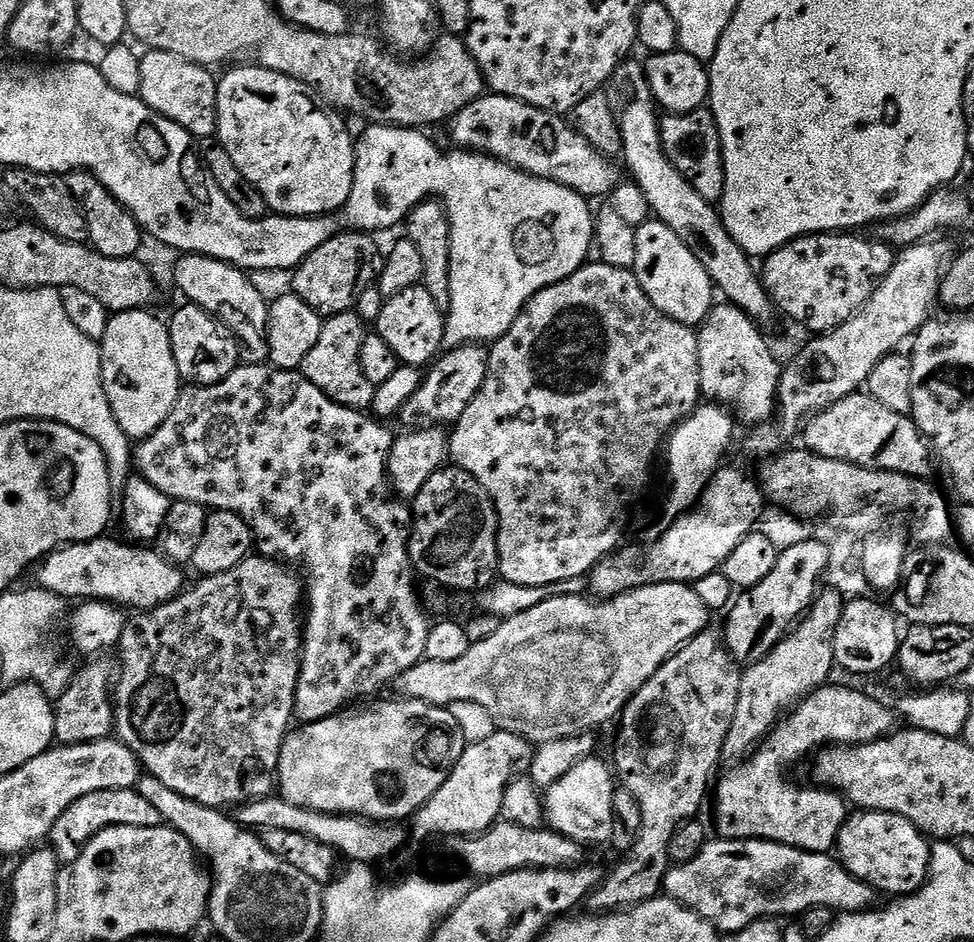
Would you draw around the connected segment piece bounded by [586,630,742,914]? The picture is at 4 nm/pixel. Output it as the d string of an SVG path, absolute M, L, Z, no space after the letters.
M705 630L684 644L644 685L628 700L618 717L620 729L616 732L616 764L614 776L619 787L628 788L642 810L642 830L634 846L623 857L624 864L605 875L604 881L588 897L586 904L593 913L607 914L635 908L647 900L655 900L664 887L664 876L670 867L670 842L680 825L695 820L701 814L704 799L709 799L710 785L717 775L716 767L722 764L726 734L734 722L734 706L738 706L741 665L724 644L719 631Z

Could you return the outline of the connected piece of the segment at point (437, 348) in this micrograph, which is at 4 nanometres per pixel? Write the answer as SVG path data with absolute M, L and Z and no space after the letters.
M418 283L410 290L402 290L402 294L385 299L382 312L374 323L374 332L394 350L401 365L428 366L441 355L445 319L446 313L438 310L438 302L434 302L430 290Z

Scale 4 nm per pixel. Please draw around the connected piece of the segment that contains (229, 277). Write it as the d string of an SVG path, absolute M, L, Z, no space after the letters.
M189 252L179 257L176 269L172 272L172 280L183 299L196 304L215 316L220 323L228 327L229 332L242 345L240 358L244 364L262 364L268 358L268 309L269 301L264 301L260 288L253 277L243 268L222 262L218 258L210 258L202 254Z

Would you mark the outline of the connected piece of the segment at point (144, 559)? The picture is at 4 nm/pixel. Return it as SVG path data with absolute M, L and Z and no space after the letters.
M105 534L77 544L66 544L63 548L44 557L35 569L35 583L39 587L58 594L66 602L107 602L117 606L123 606L131 610L151 610L170 602L179 596L186 587L186 581L182 573L181 565L171 564L159 551L152 546L133 546L131 543L119 544L111 540L111 535Z

